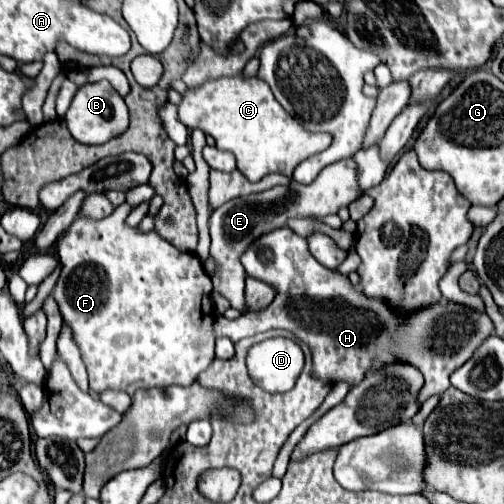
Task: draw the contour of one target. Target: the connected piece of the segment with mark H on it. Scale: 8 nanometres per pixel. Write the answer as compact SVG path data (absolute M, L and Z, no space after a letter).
M280 227L280 229L274 229L272 233L264 233L264 237L258 237L252 245L248 245L246 253L240 255L240 263L244 265L250 277L276 287L278 295L260 313L258 311L242 313L238 319L232 319L232 321L222 315L216 317L216 323L214 323L216 337L230 337L236 343L244 337L252 337L256 333L264 333L270 329L286 329L298 339L302 339L304 343L308 343L308 347L312 349L312 357L314 357L314 373L330 383L346 379L350 385L356 385L368 369L380 369L382 365L388 365L390 361L408 361L410 365L420 369L426 379L418 395L418 401L424 403L430 395L444 393L450 387L450 381L448 381L450 373L456 371L460 365L464 365L472 357L480 341L484 341L486 337L494 333L494 323L490 321L488 315L480 315L468 307L462 307L444 299L438 305L432 305L424 309L422 313L414 313L408 319L396 317L396 313L392 313L392 309L388 309L386 303L368 299L364 293L356 291L350 285L346 275L340 275L336 271L322 267L308 253L306 239L296 235L288 227Z

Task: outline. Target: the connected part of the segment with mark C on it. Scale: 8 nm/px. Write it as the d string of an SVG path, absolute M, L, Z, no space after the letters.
M238 73L238 77L218 77L212 81L206 81L198 87L188 87L182 93L182 101L178 105L178 117L188 129L202 129L206 135L212 135L216 139L216 147L222 151L230 151L236 157L238 171L244 173L248 181L260 181L262 177L270 173L280 173L286 177L292 177L292 171L298 163L308 159L310 155L324 151L330 145L328 133L310 133L300 123L296 123L276 101L268 85L260 81L258 77L248 77L244 73Z

